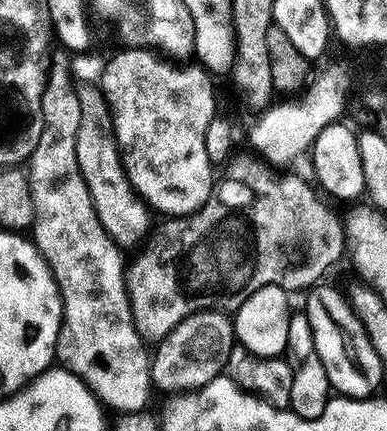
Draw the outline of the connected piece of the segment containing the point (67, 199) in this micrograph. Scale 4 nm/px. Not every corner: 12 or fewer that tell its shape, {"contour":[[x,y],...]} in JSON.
{"contour":[[51,53],[26,161],[30,239],[64,304],[59,367],[143,412],[150,352],[121,245],[78,166],[77,81]]}

